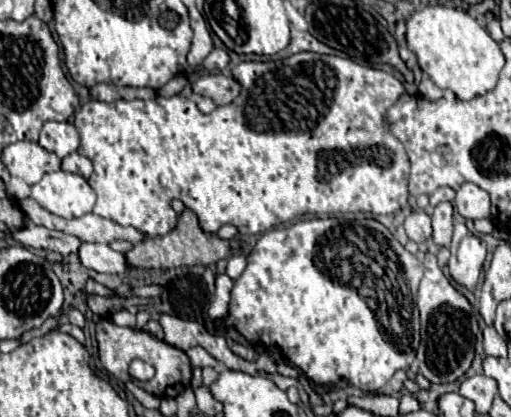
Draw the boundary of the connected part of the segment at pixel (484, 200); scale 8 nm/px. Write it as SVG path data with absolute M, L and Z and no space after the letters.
M474 184L460 186L460 190L456 192L454 206L456 206L458 214L466 220L490 218L490 196Z

